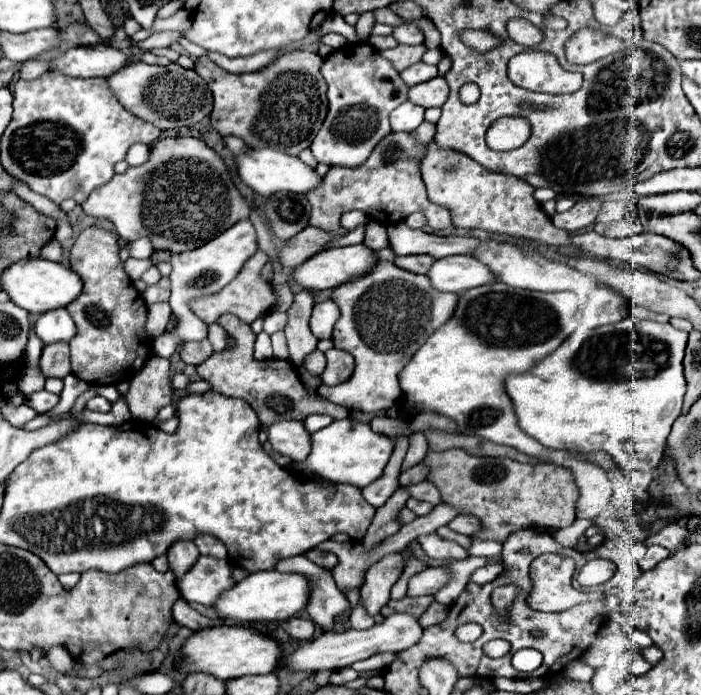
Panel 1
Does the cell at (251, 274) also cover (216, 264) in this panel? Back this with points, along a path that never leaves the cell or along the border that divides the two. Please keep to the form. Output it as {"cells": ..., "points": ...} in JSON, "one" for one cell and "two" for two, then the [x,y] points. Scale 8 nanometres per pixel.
{"cells":"two","points":[[195,298],[205,294],[217,293],[224,289],[226,285],[229,285],[239,275],[246,261],[249,261],[250,257],[253,257],[259,250]]}

